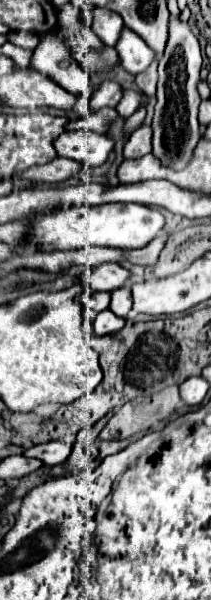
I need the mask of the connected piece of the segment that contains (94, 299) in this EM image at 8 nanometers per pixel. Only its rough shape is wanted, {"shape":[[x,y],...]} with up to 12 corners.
{"shape":[[84,293],[80,297],[94,313],[110,309],[110,293]]}

